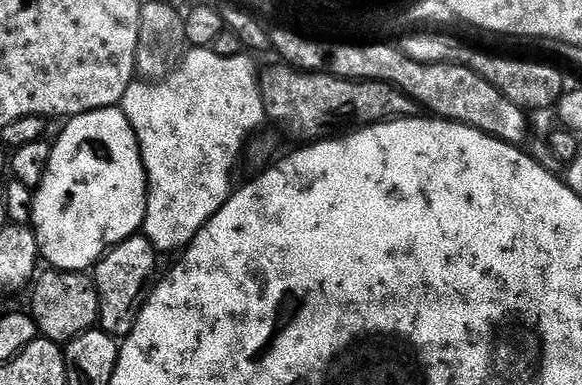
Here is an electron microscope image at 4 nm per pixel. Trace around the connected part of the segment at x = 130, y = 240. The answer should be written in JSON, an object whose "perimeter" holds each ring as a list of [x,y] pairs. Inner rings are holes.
{"perimeter":[[[130,233],[119,238],[97,260],[98,268],[93,268],[92,274],[94,284],[98,286],[98,319],[105,330],[111,333],[118,333],[118,330],[121,332],[133,320],[136,308],[151,282],[150,274],[154,271],[154,254],[156,254],[156,248],[145,234]]]}

